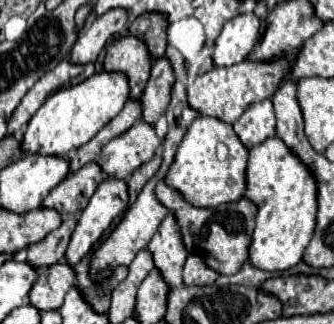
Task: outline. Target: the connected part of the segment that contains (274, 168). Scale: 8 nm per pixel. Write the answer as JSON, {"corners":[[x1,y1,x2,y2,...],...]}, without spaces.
{"corners":[[268,137,250,149,246,181,246,197,258,205,248,261,258,265,258,269,286,271,302,259,304,249,314,235,318,181,314,179,310,167,278,137]]}

